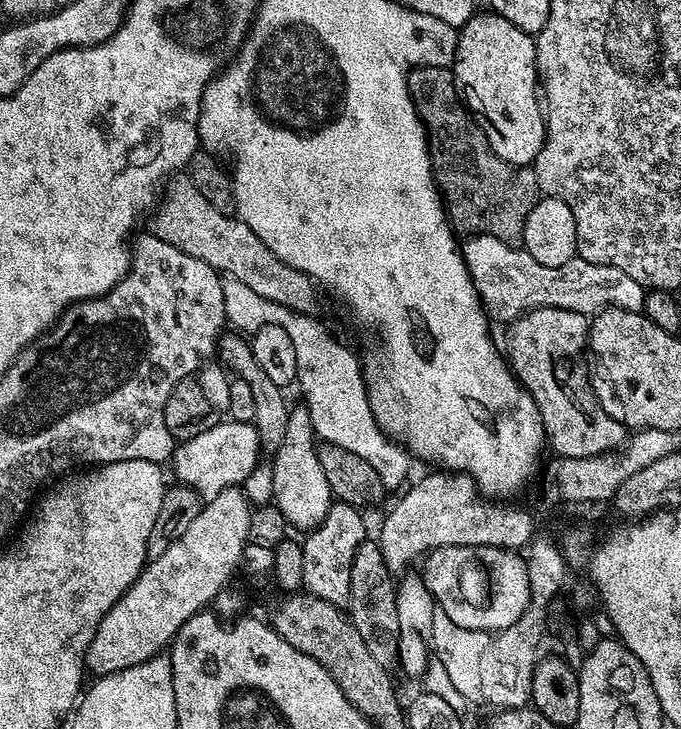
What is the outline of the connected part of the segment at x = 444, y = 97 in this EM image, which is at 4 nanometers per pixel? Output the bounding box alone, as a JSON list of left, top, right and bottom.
[408,66,542,246]

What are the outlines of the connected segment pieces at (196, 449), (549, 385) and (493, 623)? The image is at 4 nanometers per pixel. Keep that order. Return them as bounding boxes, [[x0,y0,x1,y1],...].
[[170,418,262,501],[506,308,626,459],[422,546,531,634]]

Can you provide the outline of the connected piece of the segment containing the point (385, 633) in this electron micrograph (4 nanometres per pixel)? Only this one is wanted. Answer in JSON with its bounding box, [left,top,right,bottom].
[346,538,400,670]

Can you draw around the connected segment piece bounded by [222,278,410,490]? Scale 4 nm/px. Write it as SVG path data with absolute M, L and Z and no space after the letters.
M231 278L223 281L222 302L224 318L232 324L237 333L251 334L262 330L262 326L282 326L294 342L296 351L296 378L300 384L300 392L304 395L303 407L310 414L312 430L325 444L342 446L342 450L351 450L358 458L363 458L369 466L382 478L385 489L403 489L404 479L408 476L408 460L410 456L395 440L385 437L384 431L376 425L374 414L368 401L368 386L359 360L344 344L339 344L322 325L316 316L303 316L286 306L278 306L278 302L270 302L270 298L262 298L262 294L254 294L250 286Z

